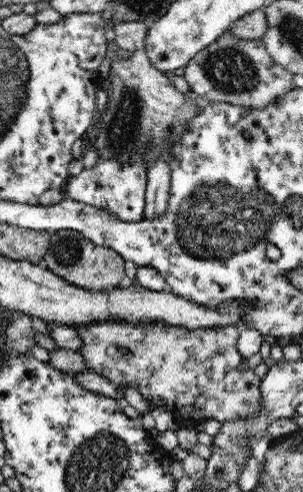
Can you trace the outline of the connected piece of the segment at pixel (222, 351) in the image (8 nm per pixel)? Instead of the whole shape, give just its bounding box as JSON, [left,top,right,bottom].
[78,323,260,429]

